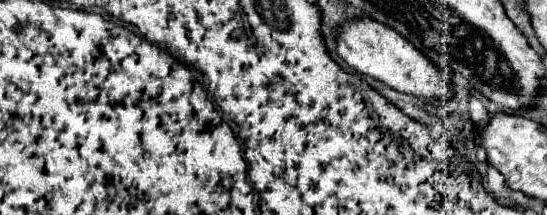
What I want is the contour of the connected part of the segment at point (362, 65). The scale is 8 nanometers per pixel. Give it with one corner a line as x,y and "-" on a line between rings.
353,20
341,28
339,36
339,56
355,68
359,74
371,76
397,92
411,94
425,100
441,100
447,102
455,96
453,82
449,74
441,72
427,56
415,50
403,36
399,36
393,28
387,28
381,22
371,20

